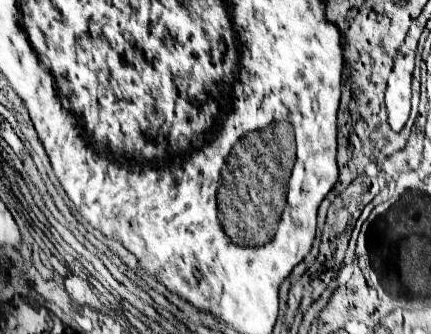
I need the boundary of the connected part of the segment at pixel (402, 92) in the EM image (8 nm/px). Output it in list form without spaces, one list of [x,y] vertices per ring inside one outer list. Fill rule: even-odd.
[[[397,52],[393,72],[387,80],[385,90],[385,106],[387,106],[387,122],[391,130],[399,132],[411,110],[411,72],[415,66],[415,52]]]

